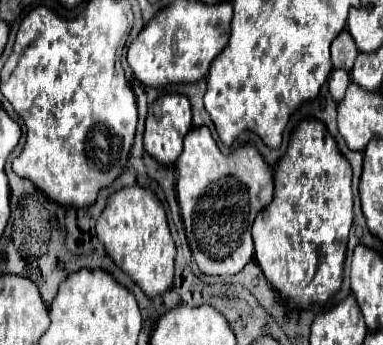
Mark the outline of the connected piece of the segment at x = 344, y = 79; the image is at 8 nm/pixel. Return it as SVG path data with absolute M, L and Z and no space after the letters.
M334 70L330 74L330 80L328 80L328 90L330 90L330 96L340 102L344 98L344 92L350 84L350 74L348 72L342 72L342 70Z

